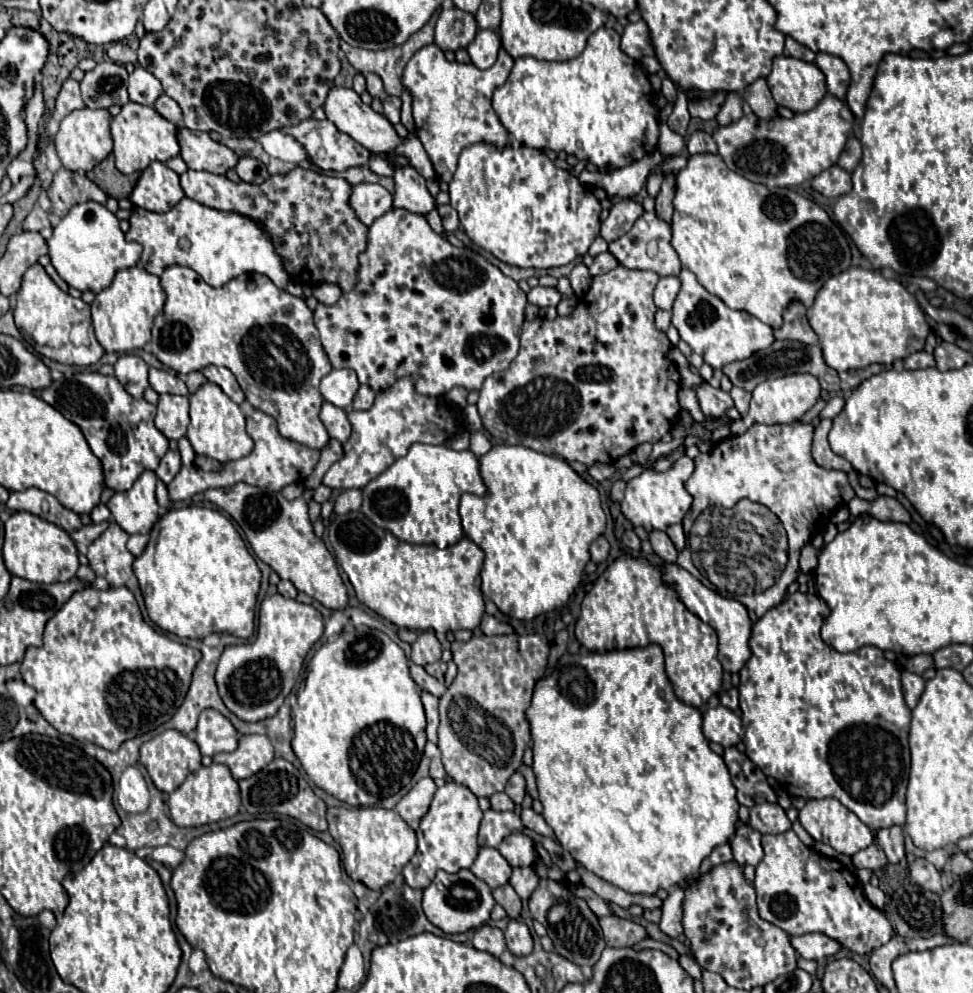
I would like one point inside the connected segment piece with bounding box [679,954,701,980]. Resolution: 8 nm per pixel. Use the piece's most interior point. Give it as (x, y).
(691, 966)

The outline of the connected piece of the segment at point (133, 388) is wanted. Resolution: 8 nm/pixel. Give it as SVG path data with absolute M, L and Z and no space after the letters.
M121 354L113 364L113 368L115 368L115 378L123 384L123 388L131 396L143 398L143 392L149 386L147 382L149 366L135 354Z

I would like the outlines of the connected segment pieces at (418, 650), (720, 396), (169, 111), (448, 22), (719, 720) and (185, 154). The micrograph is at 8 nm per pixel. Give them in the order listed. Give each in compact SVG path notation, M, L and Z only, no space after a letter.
M423 632L417 636L417 640L413 642L413 650L411 650L411 662L425 666L429 662L437 662L441 660L441 642L437 640L435 632Z
M709 384L701 386L695 390L697 396L699 396L699 402L701 402L701 410L707 414L707 416L723 416L727 408L733 406L733 400L727 392L719 390L719 388L713 388Z
M163 94L157 102L155 102L155 106L153 106L163 118L167 118L169 122L173 122L173 124L183 124L183 112L181 112L181 108L179 108L179 104L173 100L173 98L169 98L167 94Z
M459 8L441 10L435 24L435 44L443 50L459 50L467 48L467 44L475 38L479 26L473 14L463 12Z
M717 706L705 712L703 734L709 742L717 742L723 748L731 748L743 738L743 722L733 710Z
M179 126L177 140L181 146L181 158L185 160L185 164L191 170L207 170L213 174L225 174L229 168L235 168L235 164L237 164L237 154L233 150L229 150L227 146L211 140L209 132L197 132L197 130L189 130L185 126Z

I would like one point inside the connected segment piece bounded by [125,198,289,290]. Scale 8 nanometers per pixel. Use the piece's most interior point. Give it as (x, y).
(219, 245)

